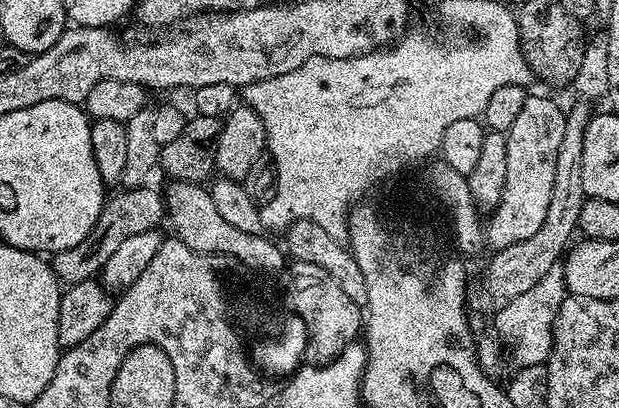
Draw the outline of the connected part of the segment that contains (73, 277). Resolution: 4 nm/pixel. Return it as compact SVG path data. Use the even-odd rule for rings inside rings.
M130 187L118 191L112 199L111 197L104 203L101 216L98 217L97 224L90 230L89 235L81 244L74 245L73 248L62 250L52 257L51 267L60 283L71 285L73 283L83 283L94 279L102 273L105 264L110 257L117 252L119 245L129 237L140 232L145 232L149 228L147 222L147 188Z

